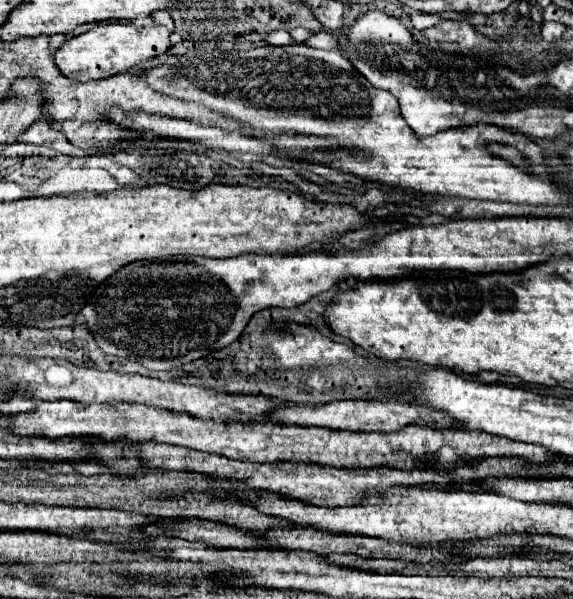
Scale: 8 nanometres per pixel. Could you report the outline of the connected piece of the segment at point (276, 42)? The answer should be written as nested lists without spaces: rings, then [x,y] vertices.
[[[275,30],[269,33],[264,41],[274,46],[286,46],[292,43],[292,38],[287,31]]]

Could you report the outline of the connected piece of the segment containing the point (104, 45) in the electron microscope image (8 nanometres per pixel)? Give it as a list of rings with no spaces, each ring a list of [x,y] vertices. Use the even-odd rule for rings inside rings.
[[[132,23],[96,25],[92,31],[64,41],[62,47],[54,53],[54,63],[64,77],[76,81],[106,79],[110,75],[118,75],[132,67],[138,67],[142,61],[166,53],[170,47],[168,35],[170,33],[166,27],[136,27]]]

